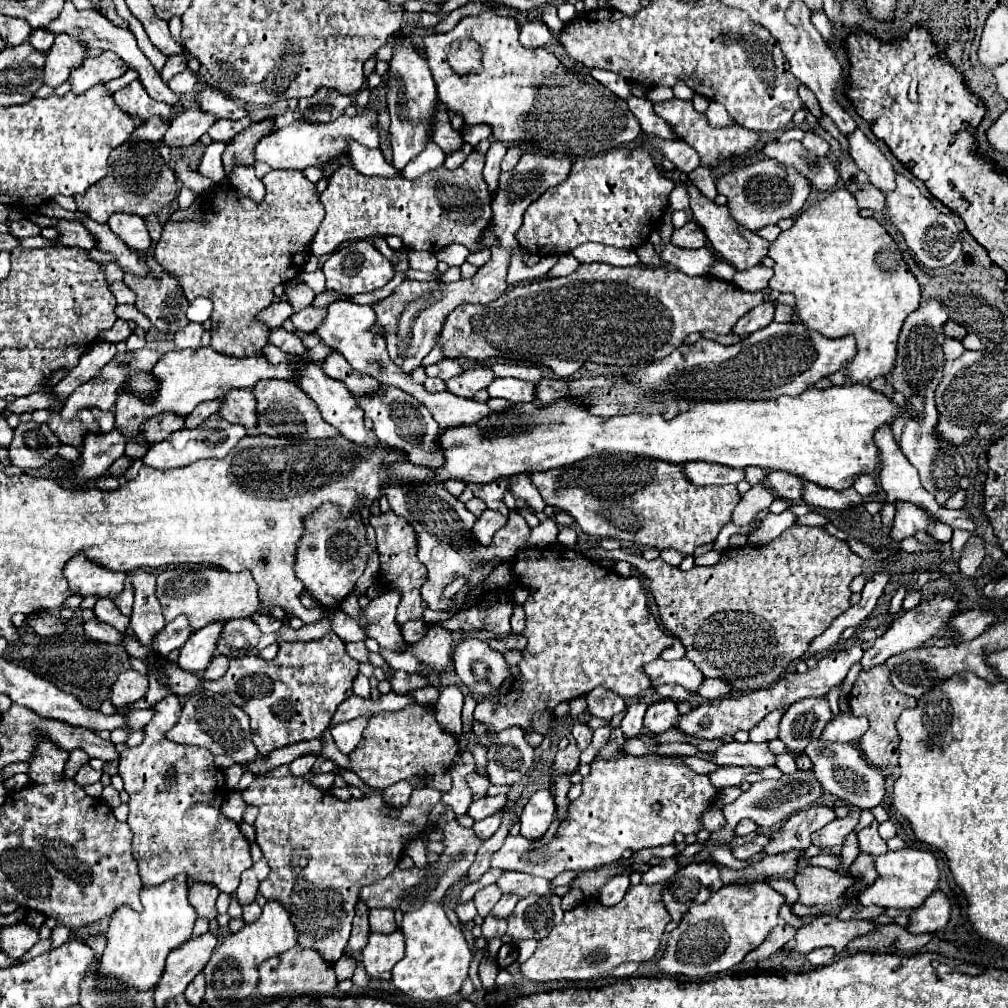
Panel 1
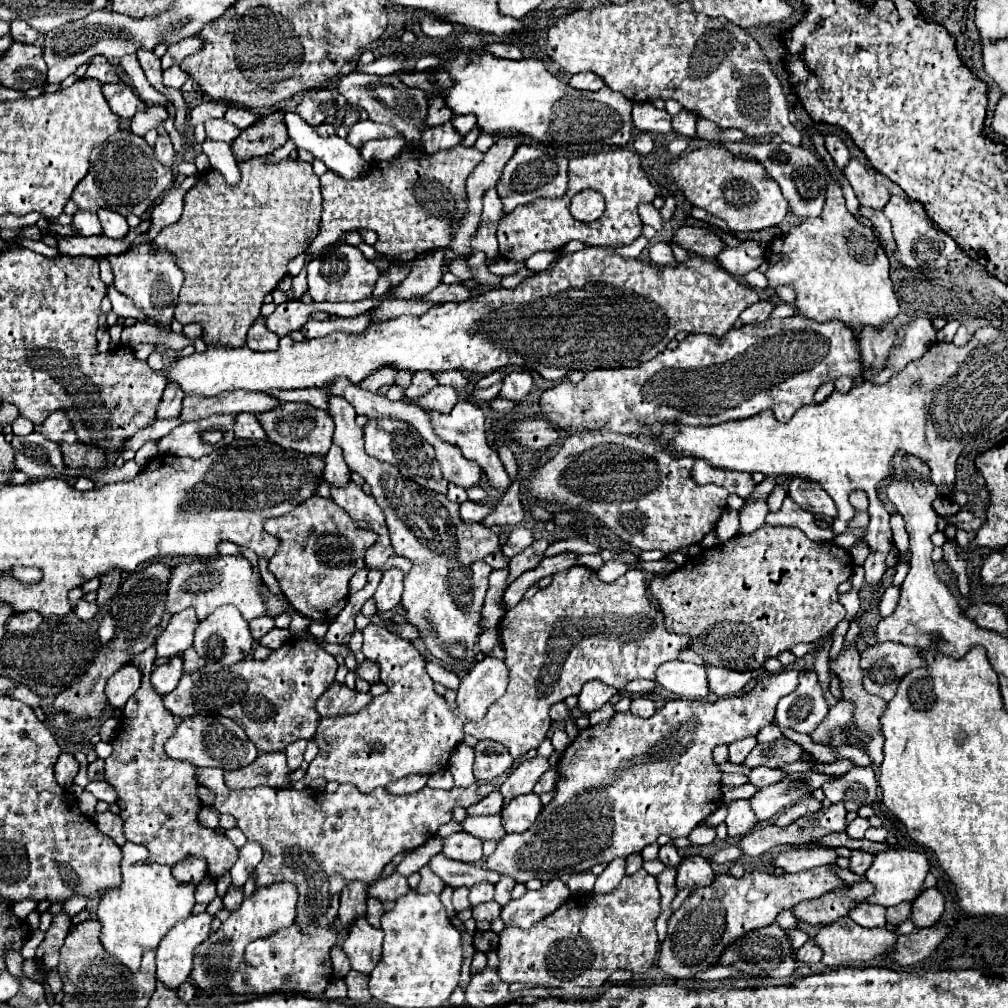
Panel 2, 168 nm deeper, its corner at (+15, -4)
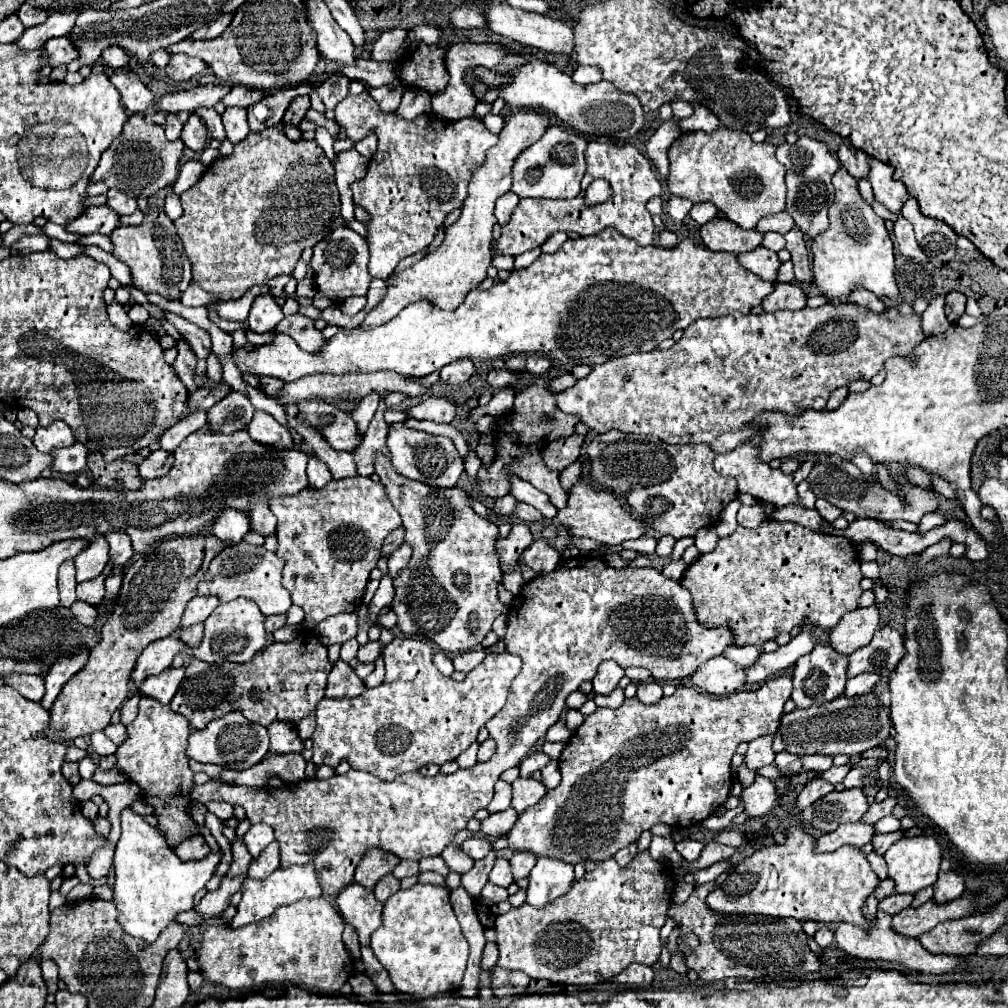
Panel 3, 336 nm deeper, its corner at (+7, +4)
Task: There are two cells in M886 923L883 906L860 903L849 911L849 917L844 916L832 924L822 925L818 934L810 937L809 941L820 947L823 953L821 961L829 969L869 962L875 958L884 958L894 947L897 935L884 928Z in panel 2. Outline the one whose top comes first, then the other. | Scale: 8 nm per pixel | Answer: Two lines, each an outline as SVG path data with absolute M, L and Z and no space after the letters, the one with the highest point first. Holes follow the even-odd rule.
M860 903L849 911L849 917L864 928L884 927L887 923L885 908L877 904Z
M844 916L832 924L822 925L818 934L810 937L809 941L817 944L822 950L822 963L829 969L845 966L847 964L856 964L869 962L875 958L884 958L885 955L894 947L897 935L886 930L884 927L864 928L856 924L850 917Z

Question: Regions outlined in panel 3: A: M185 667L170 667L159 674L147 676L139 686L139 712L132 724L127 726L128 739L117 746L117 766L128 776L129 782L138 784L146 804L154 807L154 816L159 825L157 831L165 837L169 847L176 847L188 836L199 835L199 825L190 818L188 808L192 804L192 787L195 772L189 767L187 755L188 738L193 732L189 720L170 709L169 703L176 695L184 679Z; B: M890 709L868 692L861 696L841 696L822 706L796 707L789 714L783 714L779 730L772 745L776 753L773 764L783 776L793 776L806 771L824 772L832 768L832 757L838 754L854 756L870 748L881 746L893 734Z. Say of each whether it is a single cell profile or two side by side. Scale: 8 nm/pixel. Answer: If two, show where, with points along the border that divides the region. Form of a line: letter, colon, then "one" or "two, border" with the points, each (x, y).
A: two, border (141, 696), (154, 697), (161, 703), (168, 704)
B: two, border (776, 753), (778, 751), (798, 754), (816, 753), (826, 754), (831, 757)

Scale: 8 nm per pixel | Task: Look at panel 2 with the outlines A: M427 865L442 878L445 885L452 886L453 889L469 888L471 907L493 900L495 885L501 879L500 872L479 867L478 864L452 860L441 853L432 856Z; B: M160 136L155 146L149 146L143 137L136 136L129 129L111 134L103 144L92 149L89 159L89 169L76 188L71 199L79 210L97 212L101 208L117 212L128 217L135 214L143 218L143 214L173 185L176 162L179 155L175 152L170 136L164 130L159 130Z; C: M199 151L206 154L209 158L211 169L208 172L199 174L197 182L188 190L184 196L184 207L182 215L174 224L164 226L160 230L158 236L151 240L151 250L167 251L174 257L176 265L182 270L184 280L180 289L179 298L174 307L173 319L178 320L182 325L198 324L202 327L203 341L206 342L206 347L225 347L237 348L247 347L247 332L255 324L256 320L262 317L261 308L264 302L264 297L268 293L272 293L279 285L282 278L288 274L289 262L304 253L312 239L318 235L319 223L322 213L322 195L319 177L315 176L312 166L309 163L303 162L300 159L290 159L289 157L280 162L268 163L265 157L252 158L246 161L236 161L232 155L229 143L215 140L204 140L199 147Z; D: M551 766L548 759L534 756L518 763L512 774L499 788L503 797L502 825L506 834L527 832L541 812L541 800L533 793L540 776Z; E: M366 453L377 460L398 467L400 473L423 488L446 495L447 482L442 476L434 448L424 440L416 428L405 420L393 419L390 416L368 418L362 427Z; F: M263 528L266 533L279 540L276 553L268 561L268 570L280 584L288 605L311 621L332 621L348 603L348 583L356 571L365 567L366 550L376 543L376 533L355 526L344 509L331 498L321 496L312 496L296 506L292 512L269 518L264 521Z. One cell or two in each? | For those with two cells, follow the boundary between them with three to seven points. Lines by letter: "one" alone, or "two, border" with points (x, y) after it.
A: two, border (494, 887), (484, 881), (476, 883), (469, 888)
B: two, border (153, 147), (155, 159), (163, 165), (173, 167)
C: two, border (238, 161), (240, 178), (235, 185), (230, 185), (215, 169), (211, 169)
D: two, border (532, 793), (517, 795), (502, 811)
E: one
F: one

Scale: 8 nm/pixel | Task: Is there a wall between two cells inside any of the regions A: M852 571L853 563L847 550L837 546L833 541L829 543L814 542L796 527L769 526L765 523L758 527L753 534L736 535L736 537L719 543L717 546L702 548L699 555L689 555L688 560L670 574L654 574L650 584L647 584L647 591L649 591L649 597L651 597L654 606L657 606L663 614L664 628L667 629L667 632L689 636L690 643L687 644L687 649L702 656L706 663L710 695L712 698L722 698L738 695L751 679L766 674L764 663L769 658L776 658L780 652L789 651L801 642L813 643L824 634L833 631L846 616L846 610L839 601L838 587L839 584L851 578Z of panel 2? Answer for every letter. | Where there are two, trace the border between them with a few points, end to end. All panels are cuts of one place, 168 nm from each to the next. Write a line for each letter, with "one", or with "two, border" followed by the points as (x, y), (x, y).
A: two, border (707, 667), (715, 665), (730, 667), (739, 671), (750, 671), (756, 668), (763, 669)

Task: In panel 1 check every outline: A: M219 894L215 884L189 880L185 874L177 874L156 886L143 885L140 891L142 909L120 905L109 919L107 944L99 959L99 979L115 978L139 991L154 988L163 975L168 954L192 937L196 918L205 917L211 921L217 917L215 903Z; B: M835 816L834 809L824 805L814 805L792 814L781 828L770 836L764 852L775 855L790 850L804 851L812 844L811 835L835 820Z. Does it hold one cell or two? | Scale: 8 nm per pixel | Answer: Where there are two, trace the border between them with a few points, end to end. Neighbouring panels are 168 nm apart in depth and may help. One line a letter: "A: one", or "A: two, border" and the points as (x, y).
A: two, border (189, 880), (188, 900), (198, 916)
B: one

